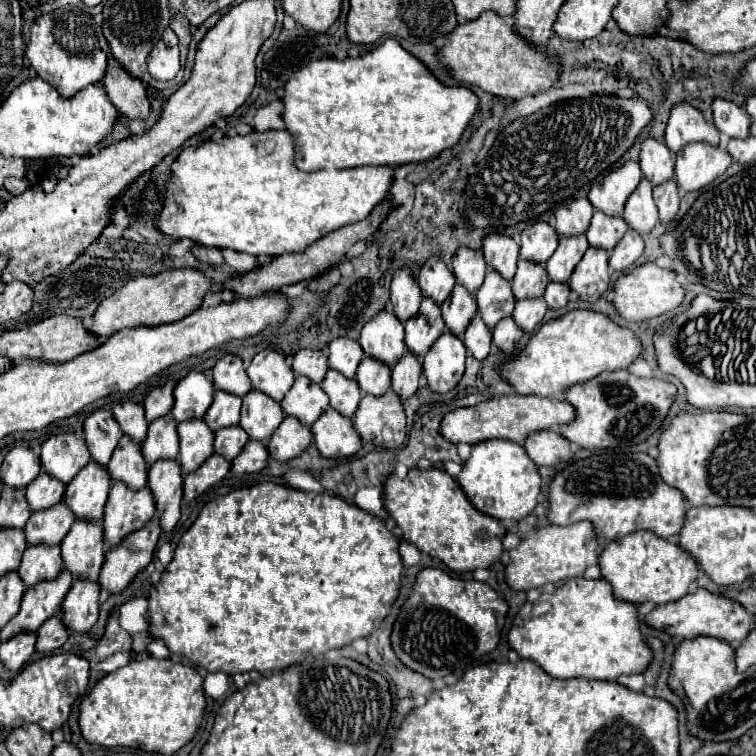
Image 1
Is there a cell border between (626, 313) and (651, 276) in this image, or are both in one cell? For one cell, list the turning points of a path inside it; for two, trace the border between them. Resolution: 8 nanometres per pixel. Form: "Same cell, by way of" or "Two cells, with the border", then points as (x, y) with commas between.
Same cell, by way of (646, 301)

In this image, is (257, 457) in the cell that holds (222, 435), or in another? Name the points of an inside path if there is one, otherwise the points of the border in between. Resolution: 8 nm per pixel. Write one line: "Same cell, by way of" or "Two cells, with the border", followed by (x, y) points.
Two cells, with the border (231, 462), (233, 462), (233, 459), (235, 459), (235, 457), (239, 456), (239, 453), (242, 453), (245, 443), (247, 443), (247, 441), (250, 440)

